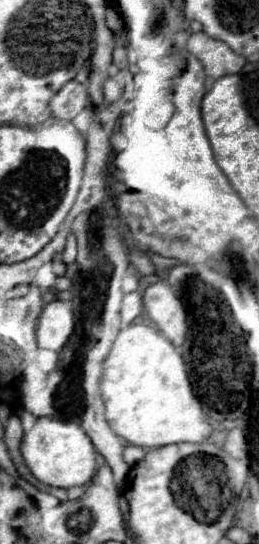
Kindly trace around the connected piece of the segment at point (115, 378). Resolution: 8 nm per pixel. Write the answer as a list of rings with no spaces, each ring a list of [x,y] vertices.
[[[136,323],[120,331],[110,355],[104,361],[102,397],[106,403],[106,421],[110,423],[112,431],[126,439],[126,443],[130,445],[156,449],[172,443],[202,443],[212,433],[212,427],[204,417],[202,405],[192,393],[192,385],[188,381],[186,365],[180,351],[162,333],[148,325]]]

